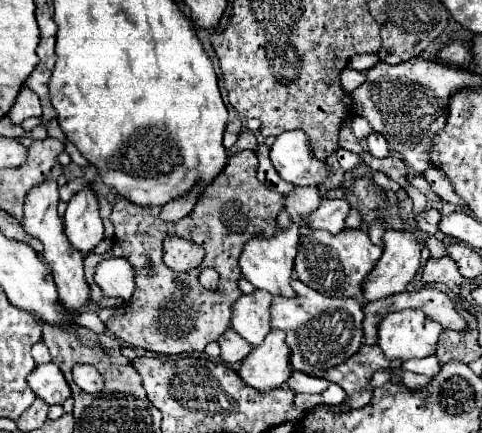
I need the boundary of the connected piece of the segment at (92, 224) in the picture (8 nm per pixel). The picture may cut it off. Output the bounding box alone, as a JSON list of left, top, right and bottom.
[65,191,103,255]

